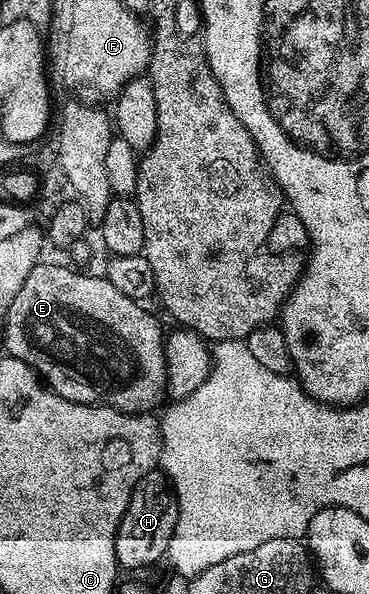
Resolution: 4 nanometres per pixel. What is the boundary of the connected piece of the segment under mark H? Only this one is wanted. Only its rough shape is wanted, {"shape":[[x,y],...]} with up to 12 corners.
{"shape":[[162,469],[133,488],[115,537],[126,570],[163,562],[179,497]]}

